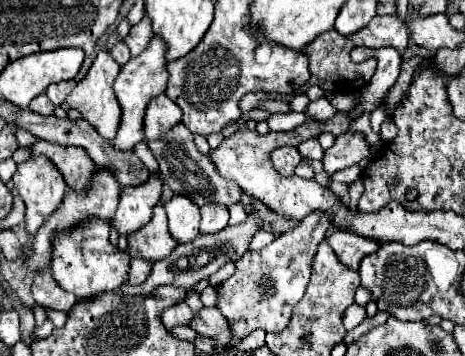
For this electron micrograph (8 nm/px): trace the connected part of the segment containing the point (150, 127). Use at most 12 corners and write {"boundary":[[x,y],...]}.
{"boundary":[[166,94],[148,104],[146,140],[156,140],[182,120],[182,110]]}

